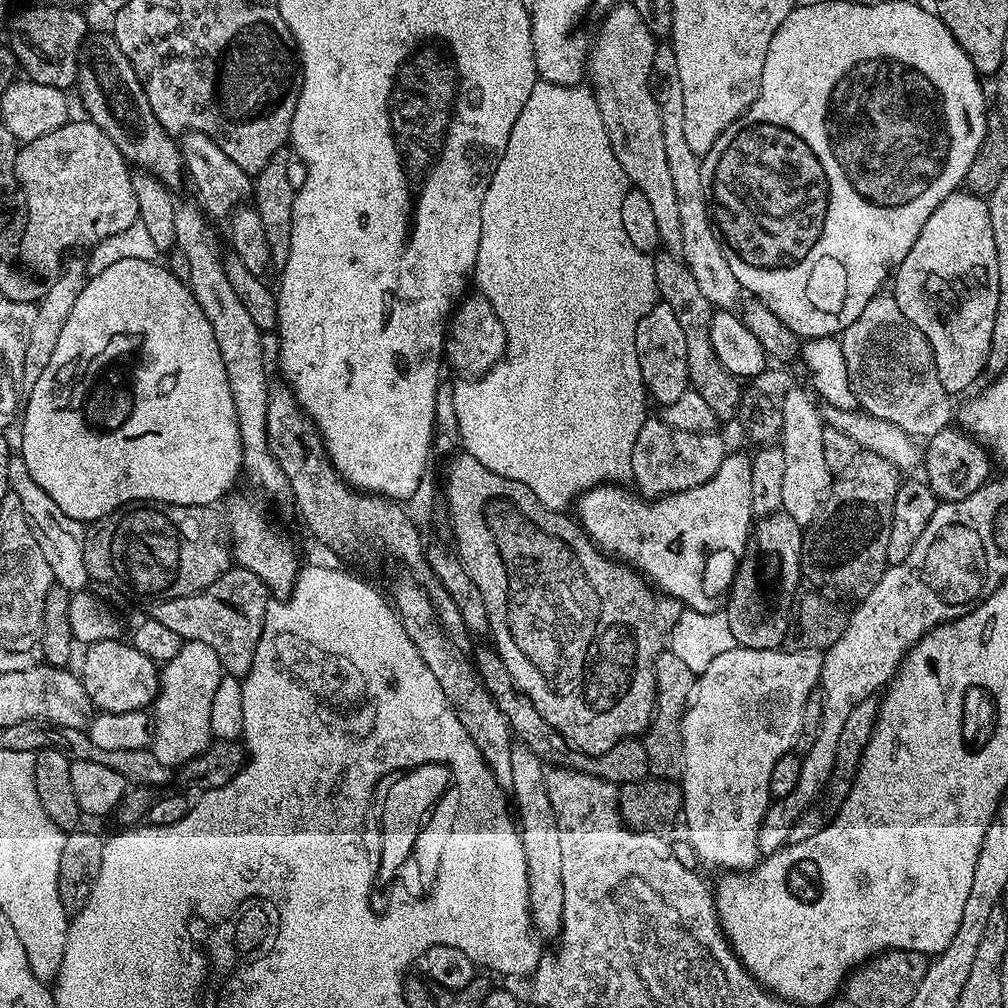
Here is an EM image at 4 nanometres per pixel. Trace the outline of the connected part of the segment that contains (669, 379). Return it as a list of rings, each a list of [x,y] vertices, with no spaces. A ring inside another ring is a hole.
[[[663,302],[653,304],[651,310],[642,318],[642,322],[638,322],[636,353],[647,395],[651,399],[653,396],[658,402],[657,405],[663,406],[670,402],[678,402],[678,398],[682,398],[682,394],[689,391],[686,338],[669,304]]]

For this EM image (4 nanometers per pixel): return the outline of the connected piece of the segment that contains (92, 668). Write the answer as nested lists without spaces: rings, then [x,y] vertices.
[[[117,638],[98,641],[83,649],[84,661],[78,667],[78,675],[84,683],[86,694],[100,712],[126,714],[145,711],[155,701],[160,691],[160,674],[155,660],[146,658],[131,643]]]

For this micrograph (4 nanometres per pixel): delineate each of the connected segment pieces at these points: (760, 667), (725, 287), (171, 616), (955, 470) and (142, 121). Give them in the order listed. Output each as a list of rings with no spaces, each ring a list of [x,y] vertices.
[[[739,646],[726,650],[726,654],[718,654],[706,671],[699,673],[690,696],[690,703],[684,709],[684,719],[680,721],[680,747],[682,749],[682,824],[688,827],[688,840],[696,851],[696,856],[708,868],[724,868],[725,873],[747,873],[756,867],[761,859],[758,850],[758,830],[762,826],[762,818],[773,799],[770,794],[770,773],[774,771],[774,762],[778,758],[789,755],[796,747],[796,739],[804,725],[804,711],[809,700],[813,699],[820,683],[820,671],[824,665],[824,656],[814,650],[750,650]]]
[[[668,46],[657,47],[652,67],[655,75],[664,79],[664,84],[672,95],[661,95],[658,103],[662,118],[662,142],[666,142],[666,163],[670,166],[670,179],[674,182],[674,194],[678,198],[678,222],[682,222],[682,259],[688,272],[694,274],[698,290],[702,290],[706,302],[710,302],[713,309],[735,309],[741,303],[742,289],[738,278],[734,278],[730,270],[730,262],[726,262],[724,245],[721,244],[720,237],[712,226],[712,218],[708,215],[708,195],[704,192],[700,173],[701,157],[696,156],[694,150],[690,150],[686,134],[682,131],[682,98],[679,96],[680,79],[675,51]]]
[[[232,566],[206,590],[195,592],[186,598],[155,601],[151,605],[150,616],[151,619],[162,622],[162,626],[170,626],[170,630],[174,630],[174,634],[178,634],[185,642],[206,642],[206,646],[210,646],[210,650],[218,654],[221,669],[227,675],[242,678],[254,662],[269,599],[268,588],[262,578],[258,578],[258,574],[250,574],[250,570]]]
[[[949,426],[943,428],[938,434],[927,437],[922,449],[922,471],[924,470],[922,476],[937,501],[951,502],[970,498],[970,494],[974,494],[974,490],[988,483],[993,475],[994,460],[988,449],[959,427]]]
[[[93,31],[81,46],[76,84],[80,88],[80,100],[88,111],[85,112],[87,119],[108,135],[129,165],[149,172],[169,186],[176,186],[180,179],[185,179],[179,143],[173,133],[167,132],[158,118],[154,118],[154,110],[150,110],[150,102],[146,102],[144,87],[140,85],[138,74],[134,74],[134,66],[130,66],[130,58],[122,54],[118,42],[107,31]]]

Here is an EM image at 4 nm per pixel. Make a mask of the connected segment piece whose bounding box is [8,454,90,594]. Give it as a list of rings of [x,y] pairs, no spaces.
[[[19,454],[12,455],[8,465],[8,487],[14,494],[18,494],[18,499],[22,502],[26,522],[30,530],[34,530],[34,538],[38,538],[38,546],[42,546],[46,562],[50,562],[53,581],[62,585],[70,594],[85,591],[89,587],[87,584],[90,584],[90,577],[84,565],[85,525],[67,516],[62,506],[58,506],[58,502],[54,502],[54,498],[50,498],[50,494],[46,494],[46,490],[42,490],[42,486],[38,486],[34,478],[30,478],[30,470],[26,470],[26,462]]]

